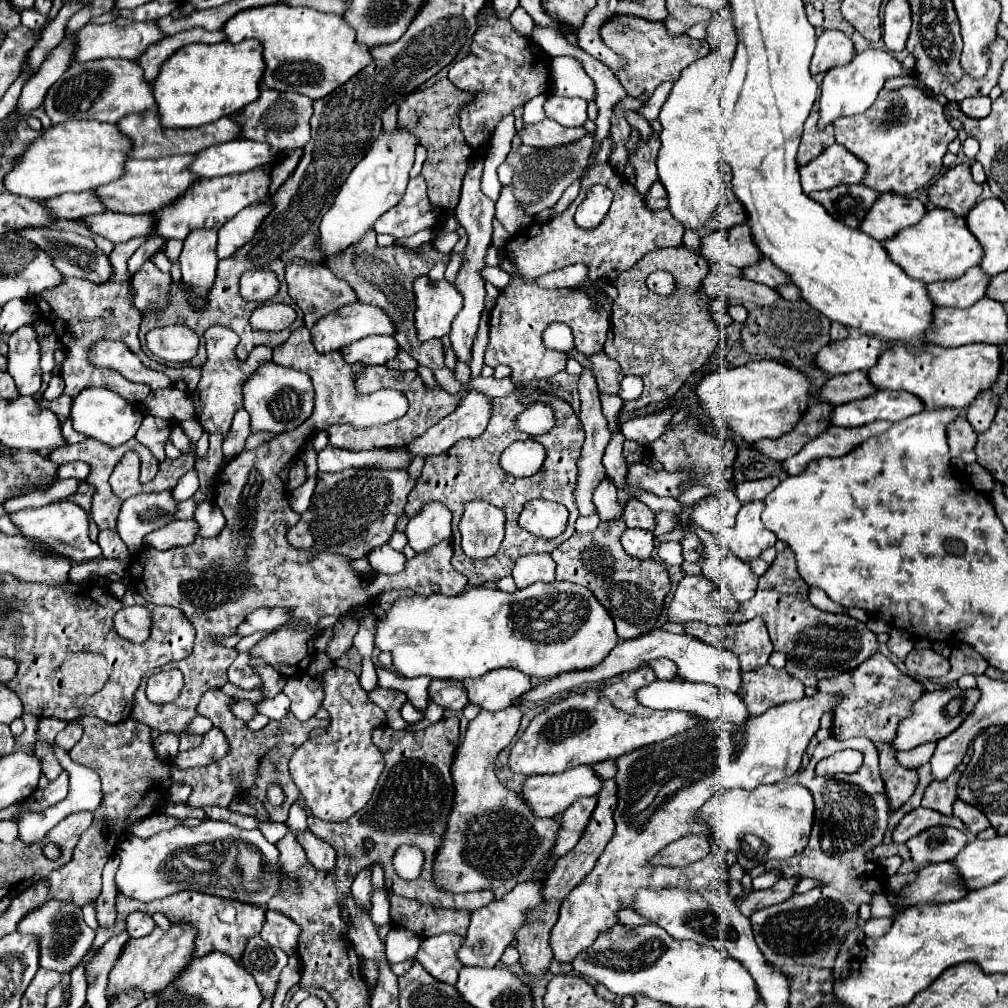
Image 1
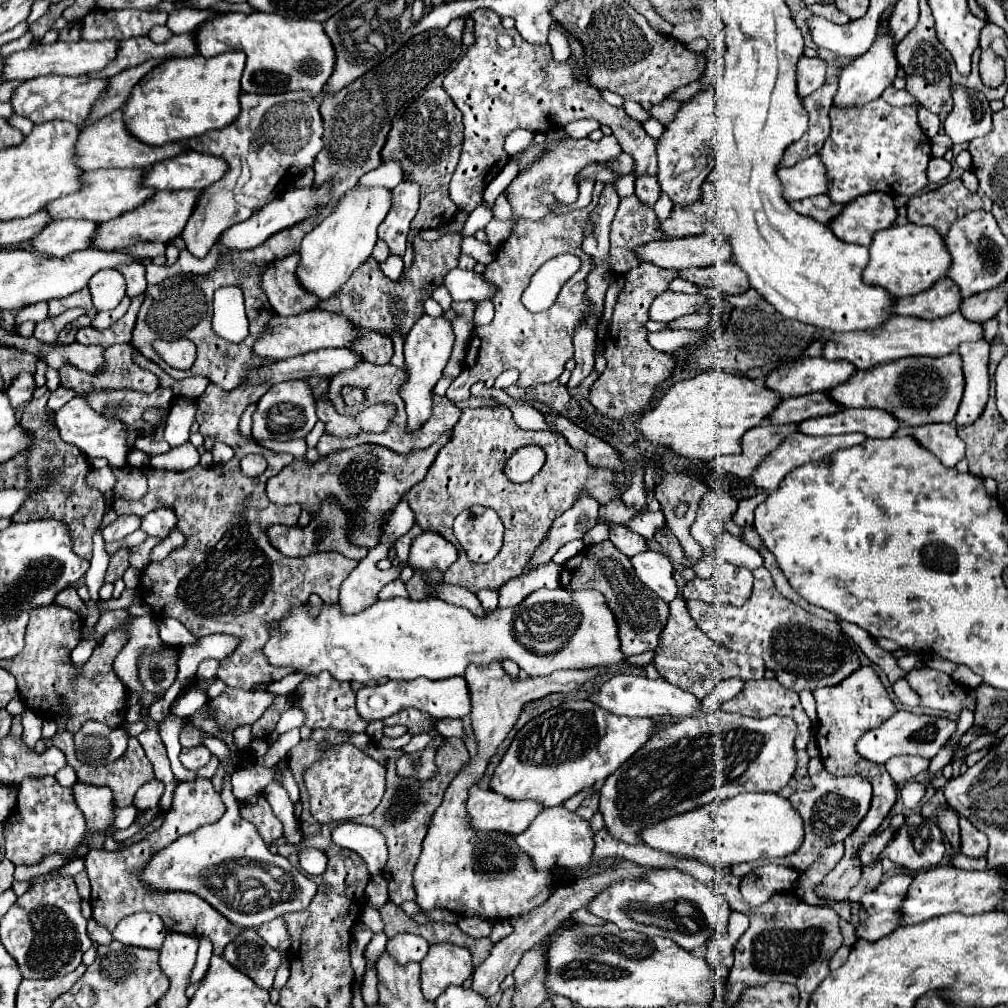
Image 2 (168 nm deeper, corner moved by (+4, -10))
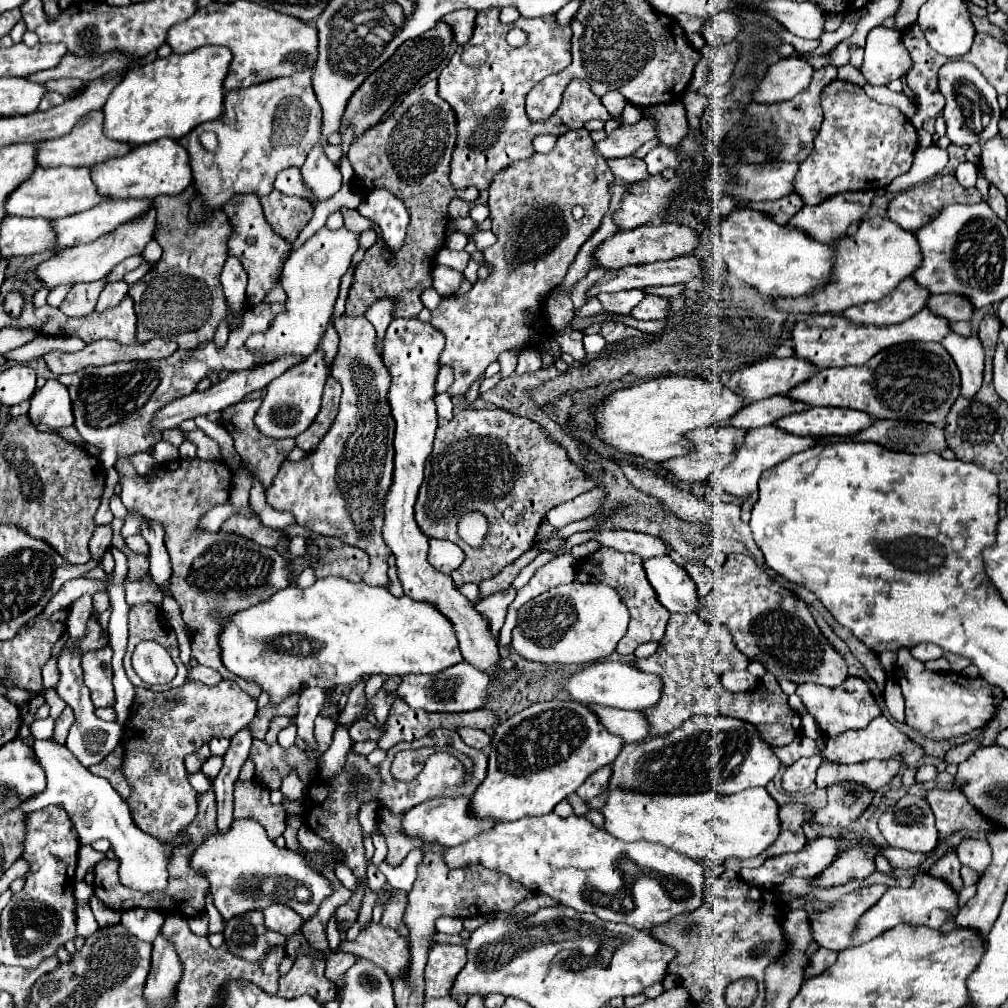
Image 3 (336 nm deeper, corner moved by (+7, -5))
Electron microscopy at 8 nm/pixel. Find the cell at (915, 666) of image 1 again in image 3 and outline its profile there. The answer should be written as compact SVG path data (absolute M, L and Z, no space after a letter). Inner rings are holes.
M908 650L898 652L896 682L906 700L906 724L934 742L980 730L994 718L996 708L1004 698L1004 692L1000 692L998 686L992 686L982 678L966 678L956 672L932 672L924 662L912 658Z

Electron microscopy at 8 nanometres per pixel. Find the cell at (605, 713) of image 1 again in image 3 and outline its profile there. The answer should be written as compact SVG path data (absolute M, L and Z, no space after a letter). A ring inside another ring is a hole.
M554 698L550 702L538 702L526 710L510 716L502 722L492 736L492 750L488 762L488 776L482 786L470 798L470 814L492 822L512 822L524 816L544 816L554 810L570 792L596 772L600 766L612 764L622 748L622 738L610 734L598 720L598 716L584 704L574 700Z

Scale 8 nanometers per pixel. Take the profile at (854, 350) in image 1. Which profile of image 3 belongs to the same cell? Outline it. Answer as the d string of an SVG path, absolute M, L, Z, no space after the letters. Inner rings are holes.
M766 358L730 374L726 386L740 398L754 402L786 394L792 386L806 382L818 368L800 358Z

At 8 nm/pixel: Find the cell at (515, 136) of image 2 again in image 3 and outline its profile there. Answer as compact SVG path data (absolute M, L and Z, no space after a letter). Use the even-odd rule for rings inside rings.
M552 134L534 138L534 150L536 150L536 152L544 152L544 154L550 152L550 150L554 148L554 144L556 144L556 138L558 138L558 136L552 136Z

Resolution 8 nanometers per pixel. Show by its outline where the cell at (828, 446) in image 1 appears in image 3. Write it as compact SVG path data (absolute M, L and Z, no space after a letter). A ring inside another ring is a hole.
M764 426L764 428L748 430L742 446L734 454L734 460L724 470L712 474L712 478L706 478L706 484L716 488L718 492L728 494L728 496L748 498L750 494L754 494L758 490L758 480L760 480L760 474L764 470L784 462L786 458L790 458L796 452L802 452L802 450L814 446L814 442L816 442L816 438L798 438L798 436L786 434L784 430L780 430L776 426Z

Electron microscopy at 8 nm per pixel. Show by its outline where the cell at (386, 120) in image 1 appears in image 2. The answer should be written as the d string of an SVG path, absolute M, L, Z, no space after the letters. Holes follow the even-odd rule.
M385 161L375 171L369 171L359 179L359 185L399 185L405 181L405 171L397 161Z

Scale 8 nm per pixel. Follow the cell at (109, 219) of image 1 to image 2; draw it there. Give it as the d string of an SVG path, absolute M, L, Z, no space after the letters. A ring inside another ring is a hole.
M63 219L49 223L39 235L31 239L31 245L45 255L67 257L71 251L91 249L91 233L95 233L95 223Z

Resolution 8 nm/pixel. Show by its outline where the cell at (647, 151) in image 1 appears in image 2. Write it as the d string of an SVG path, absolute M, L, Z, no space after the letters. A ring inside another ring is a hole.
M491 9L473 11L471 19L475 23L475 43L467 49L457 67L451 69L443 79L443 89L461 109L465 125L461 159L449 185L449 195L457 207L473 211L481 203L485 187L507 165L507 153L503 149L505 137L519 127L533 133L551 129L555 131L559 125L563 127L583 117L595 119L601 125L609 125L613 129L613 135L619 139L621 149L633 157L635 177L655 175L657 139L649 137L643 125L629 119L621 107L611 107L609 103L605 103L599 97L599 91L575 73L575 63L571 59L555 65L551 57L551 47L537 47L523 41L523 37L515 29L505 29L501 25L501 17ZM501 33L509 33L515 39L515 45L507 51L501 49L495 41Z

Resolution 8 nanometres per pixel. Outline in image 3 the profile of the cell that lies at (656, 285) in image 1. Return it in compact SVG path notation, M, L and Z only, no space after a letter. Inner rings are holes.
M646 296L630 310L630 316L636 320L662 320L668 316L668 306L668 300L662 296Z

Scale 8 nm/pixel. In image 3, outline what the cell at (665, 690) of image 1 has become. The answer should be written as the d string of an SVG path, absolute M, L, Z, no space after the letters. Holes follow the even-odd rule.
M594 662L584 666L582 670L576 670L572 676L562 678L558 684L576 702L602 704L602 706L624 708L624 710L642 710L654 706L662 694L662 680L658 676L640 672L624 662Z

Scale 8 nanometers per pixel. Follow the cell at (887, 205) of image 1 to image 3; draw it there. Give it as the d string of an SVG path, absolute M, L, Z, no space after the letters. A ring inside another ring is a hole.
M868 190L868 192L844 192L844 194L836 194L836 196L828 198L828 202L800 208L798 214L788 220L786 226L804 230L804 234L808 234L808 238L818 240L818 242L824 242L824 244L830 244L830 242L838 240L840 236L844 236L846 234L846 228L854 220L860 220L866 214L872 198L874 198L874 192L872 190Z

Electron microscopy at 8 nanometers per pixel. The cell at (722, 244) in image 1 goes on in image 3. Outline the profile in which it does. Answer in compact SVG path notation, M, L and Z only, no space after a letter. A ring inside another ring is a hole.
M662 222L662 224L644 224L632 230L618 230L614 236L606 238L592 254L594 262L606 270L620 270L630 264L648 264L658 260L670 260L676 256L690 254L698 244L698 236L688 226Z

